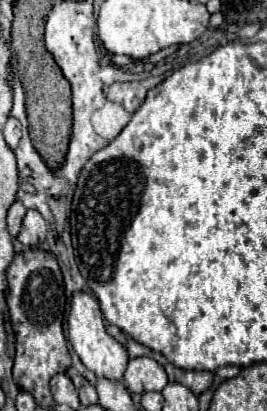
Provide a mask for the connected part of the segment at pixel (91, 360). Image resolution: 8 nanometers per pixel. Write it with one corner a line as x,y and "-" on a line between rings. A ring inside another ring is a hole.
86,292
74,294
72,310
70,310
70,318
68,318
68,338
70,338
70,344
72,344
74,352
80,356
80,360
84,362
84,366
88,370
92,370
96,376
104,376
104,378
108,378
112,382
124,384
126,364
130,360
128,352
116,338
112,338
106,332
104,318
102,318
100,306
98,306
94,296
90,296

